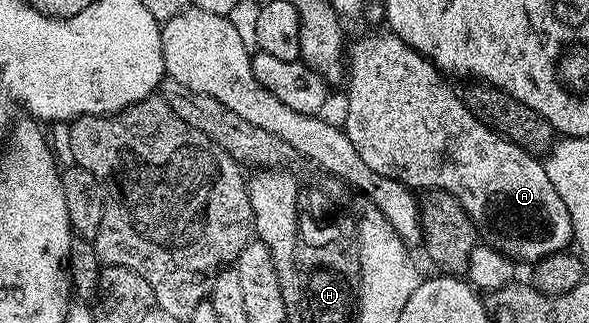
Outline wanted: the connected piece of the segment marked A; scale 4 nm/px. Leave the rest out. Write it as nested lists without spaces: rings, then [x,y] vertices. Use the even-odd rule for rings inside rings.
[[[392,31],[384,32],[377,33],[374,37],[361,37],[354,45],[352,42],[347,49],[347,82],[349,81],[349,90],[345,93],[345,121],[343,120],[343,128],[347,139],[351,139],[355,151],[359,151],[363,163],[367,163],[367,167],[371,167],[371,171],[375,171],[384,177],[393,177],[396,181],[408,185],[414,191],[428,191],[430,189],[447,191],[452,197],[459,199],[463,211],[467,211],[467,215],[475,223],[480,240],[484,244],[490,245],[495,251],[513,258],[514,262],[529,261],[528,263],[536,263],[542,261],[547,255],[568,250],[573,241],[571,215],[567,211],[563,199],[559,199],[559,191],[555,191],[551,179],[547,179],[544,164],[534,154],[523,151],[523,147],[511,143],[507,138],[498,135],[491,127],[479,123],[479,119],[475,119],[475,115],[471,115],[471,111],[467,111],[462,94],[458,90],[456,93],[444,81],[446,78],[443,76],[442,70],[438,69],[432,61],[427,60],[422,53],[415,51],[407,43],[403,43],[403,39],[396,37]]]

